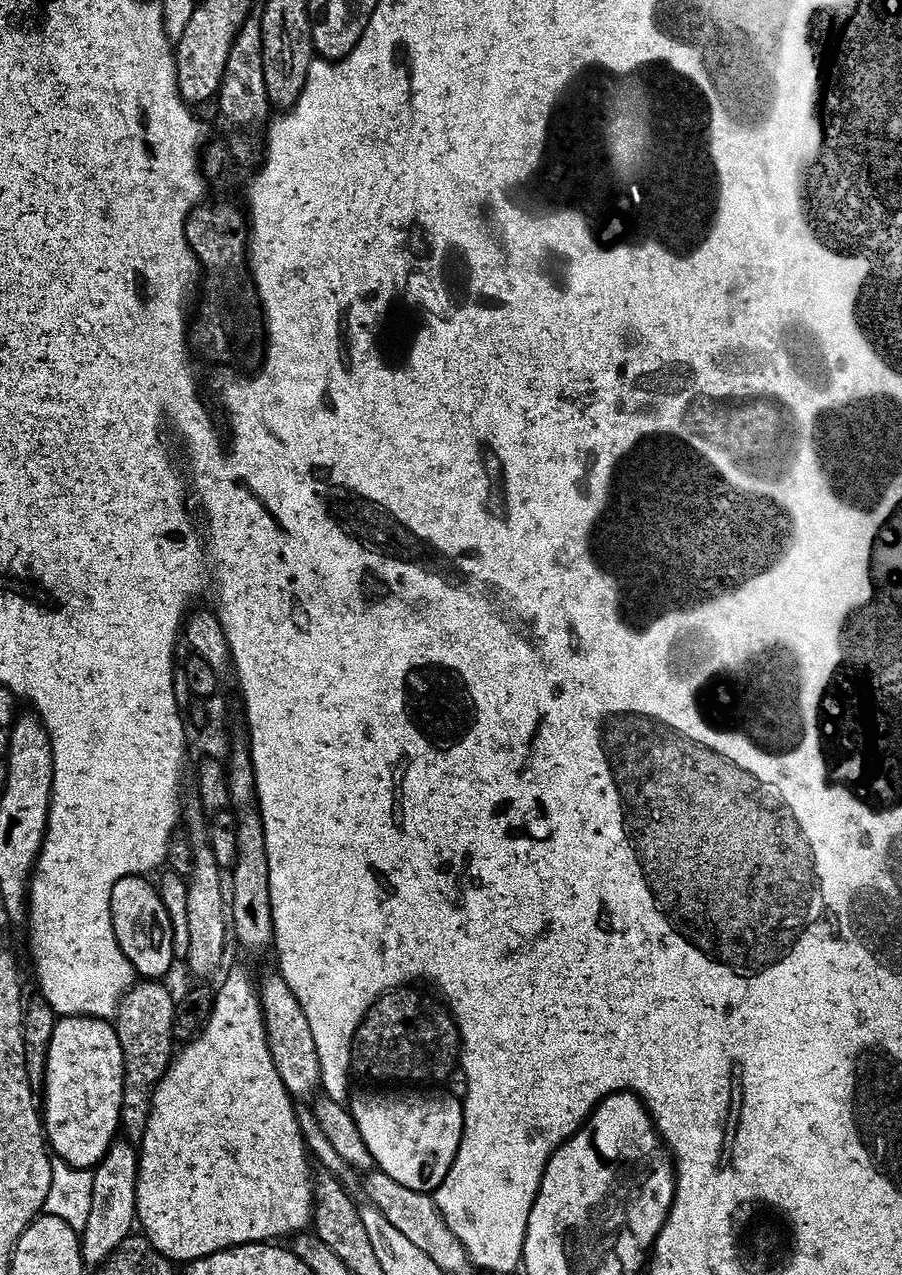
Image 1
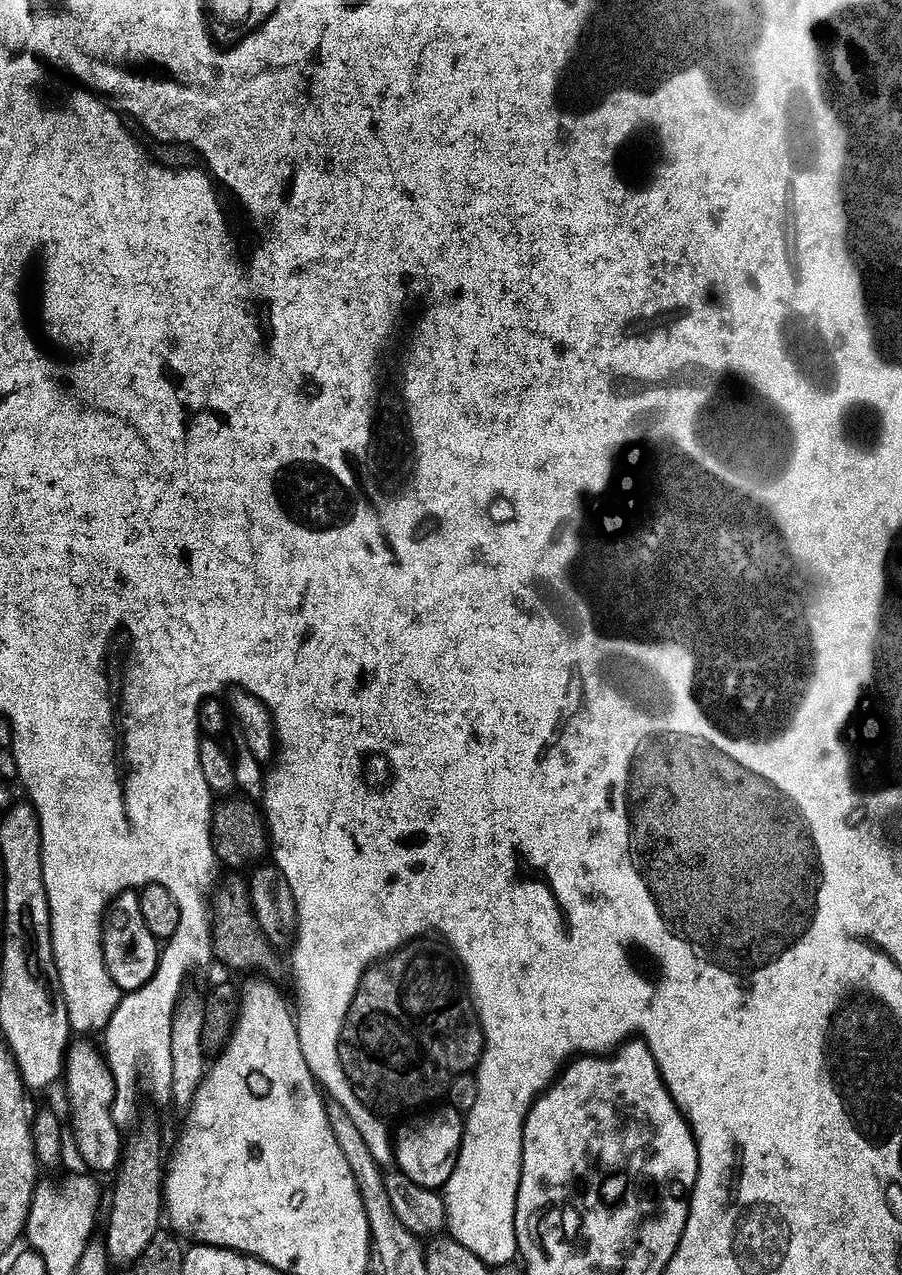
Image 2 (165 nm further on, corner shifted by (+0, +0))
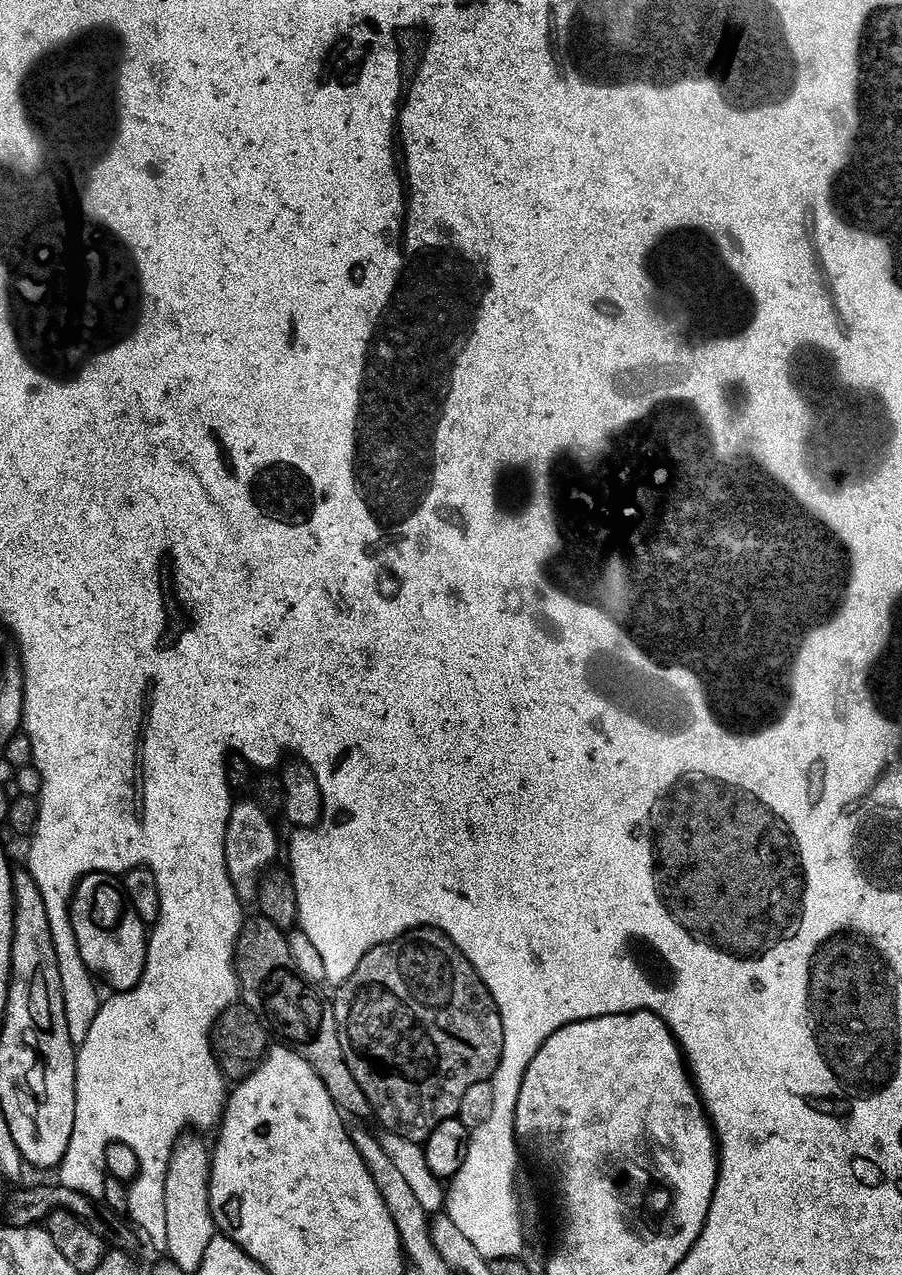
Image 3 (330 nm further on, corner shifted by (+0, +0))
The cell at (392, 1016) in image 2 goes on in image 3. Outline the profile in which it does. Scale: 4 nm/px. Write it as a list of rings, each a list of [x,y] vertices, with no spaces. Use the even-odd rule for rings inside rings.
[[[421,926],[411,929],[410,934],[398,936],[394,940],[387,940],[366,950],[366,954],[362,954],[358,966],[354,966],[354,974],[339,981],[335,988],[336,993],[330,1000],[330,1006],[334,1010],[338,1042],[342,1042],[342,1054],[346,1058],[346,1066],[350,1066],[350,1074],[354,1074],[354,1082],[358,1082],[358,1086],[362,1086],[362,1094],[366,1094],[366,1098],[370,1102],[372,1116],[375,1119],[380,1119],[379,1127],[381,1129],[398,1134],[402,1138],[423,1142],[428,1139],[434,1126],[438,1126],[438,1122],[455,1117],[458,1105],[462,1102],[462,1093],[469,1086],[474,1086],[474,1082],[491,1080],[494,1070],[498,1066],[498,1058],[502,1058],[502,1042],[504,1041],[502,1018],[498,1014],[492,995],[486,990],[486,986],[480,980],[474,966],[470,966],[470,962],[462,954],[462,950],[458,950],[458,946],[454,946],[454,942],[448,939],[443,932],[435,928]]]

